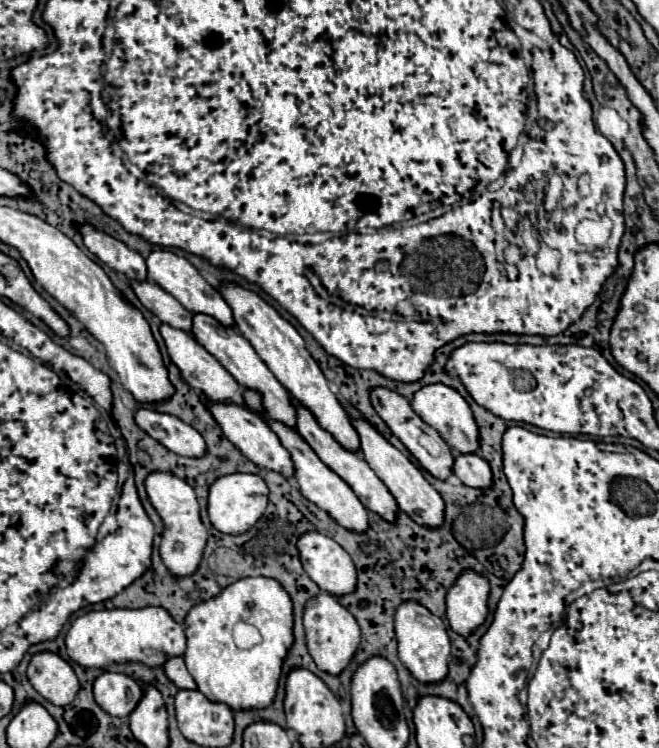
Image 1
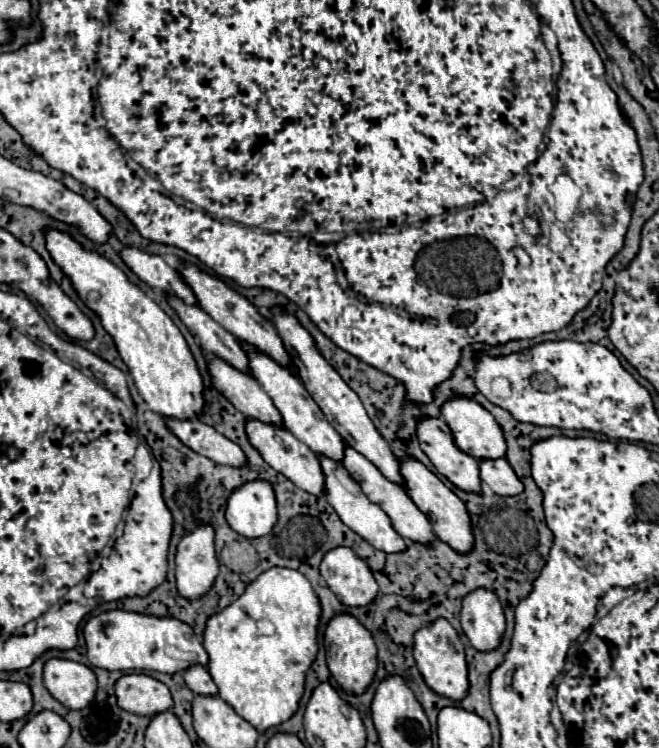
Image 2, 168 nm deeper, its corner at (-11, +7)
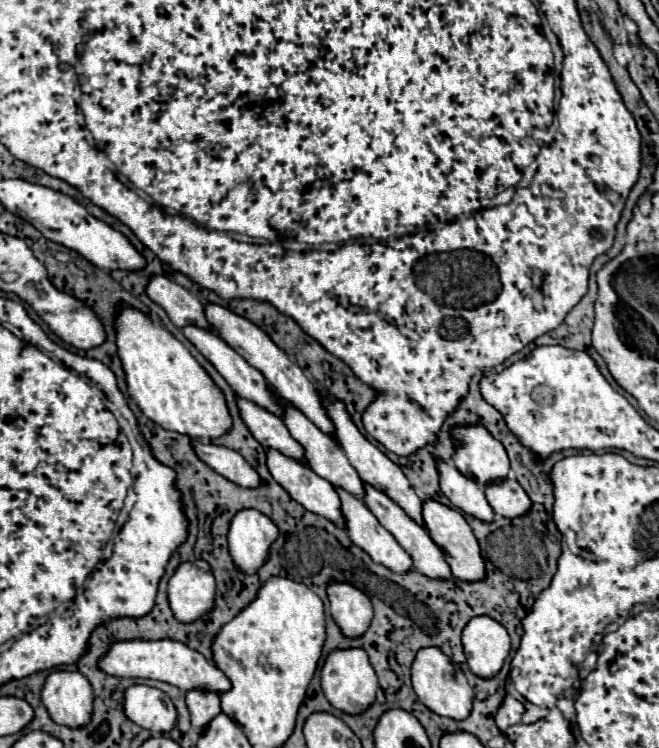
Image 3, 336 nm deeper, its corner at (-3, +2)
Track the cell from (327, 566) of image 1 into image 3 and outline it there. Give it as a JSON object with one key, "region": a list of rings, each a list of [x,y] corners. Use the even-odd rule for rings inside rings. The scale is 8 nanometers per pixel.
{"region":[[[330,582],[328,588],[330,612],[346,636],[360,636],[372,620],[372,604],[368,596],[348,582]]]}

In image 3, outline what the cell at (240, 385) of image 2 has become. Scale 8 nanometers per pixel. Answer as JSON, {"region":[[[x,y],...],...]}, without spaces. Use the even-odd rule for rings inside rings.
{"region":[[[236,396],[236,404],[238,404],[238,410],[240,410],[240,418],[244,420],[244,424],[248,426],[252,436],[264,448],[276,448],[290,458],[304,460],[302,446],[290,436],[282,418],[278,418],[276,414],[268,412],[266,408],[262,408],[262,406],[258,406],[250,400],[244,400],[240,396]]]}

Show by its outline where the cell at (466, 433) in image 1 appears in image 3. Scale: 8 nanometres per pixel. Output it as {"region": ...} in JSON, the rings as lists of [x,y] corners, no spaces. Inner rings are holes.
{"region":[[[482,424],[454,426],[450,428],[450,436],[458,446],[452,462],[464,476],[476,480],[480,486],[508,476],[506,450]]]}

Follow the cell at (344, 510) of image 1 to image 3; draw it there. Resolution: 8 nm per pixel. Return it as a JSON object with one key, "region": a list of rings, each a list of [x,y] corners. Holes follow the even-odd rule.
{"region":[[[336,486],[334,490],[336,490],[336,494],[340,496],[340,502],[342,502],[344,526],[346,526],[346,532],[348,532],[350,540],[352,540],[358,548],[362,548],[364,552],[368,552],[374,562],[378,562],[378,564],[390,568],[392,572],[408,572],[408,570],[412,568],[412,558],[410,558],[410,556],[406,554],[406,550],[396,542],[396,538],[394,538],[388,530],[384,530],[384,528],[380,526],[380,522],[376,520],[376,516],[374,516],[356,496],[352,496],[350,492],[346,492],[346,490],[338,488],[338,486]]]}

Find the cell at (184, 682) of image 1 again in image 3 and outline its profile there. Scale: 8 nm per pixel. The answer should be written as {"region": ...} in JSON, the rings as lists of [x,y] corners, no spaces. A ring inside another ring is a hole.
{"region":[[[188,690],[186,704],[192,716],[192,726],[196,732],[204,730],[204,722],[210,722],[216,714],[220,714],[220,698],[208,690]]]}

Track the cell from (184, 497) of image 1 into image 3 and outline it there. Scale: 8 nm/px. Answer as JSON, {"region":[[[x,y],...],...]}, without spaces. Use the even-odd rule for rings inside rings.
{"region":[[[206,560],[182,562],[168,580],[168,600],[180,622],[192,622],[212,610],[214,576]]]}

